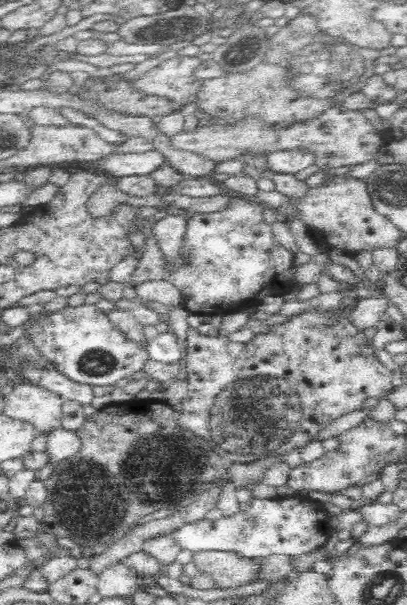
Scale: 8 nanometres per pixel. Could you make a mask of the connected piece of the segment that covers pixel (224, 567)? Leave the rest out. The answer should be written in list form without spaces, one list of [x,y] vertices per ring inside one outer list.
[[[210,551],[194,554],[193,562],[199,572],[207,572],[219,588],[234,588],[259,581],[261,566],[258,560],[244,558],[233,552]]]

